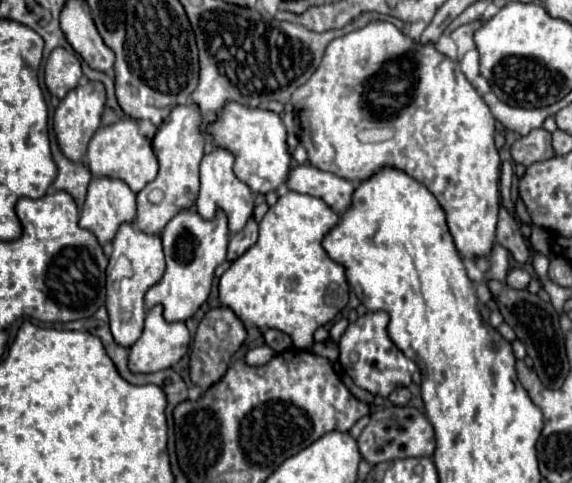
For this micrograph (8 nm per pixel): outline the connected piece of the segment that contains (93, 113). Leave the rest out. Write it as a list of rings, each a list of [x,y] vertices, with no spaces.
[[[85,82],[81,86],[77,86],[75,90],[71,90],[59,104],[59,108],[55,110],[53,116],[53,130],[57,136],[57,144],[61,148],[61,152],[71,160],[71,162],[79,162],[85,152],[87,152],[87,144],[93,138],[93,134],[99,128],[101,122],[101,114],[105,108],[105,88],[101,82]]]

